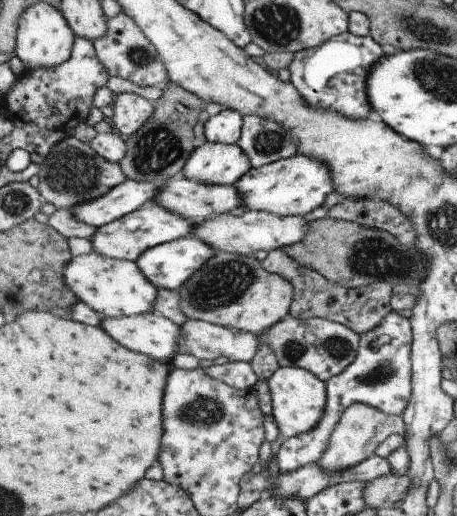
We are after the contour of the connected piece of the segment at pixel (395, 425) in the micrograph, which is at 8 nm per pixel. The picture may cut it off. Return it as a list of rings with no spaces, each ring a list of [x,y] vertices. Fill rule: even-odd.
[[[353,403],[343,415],[343,419],[339,421],[339,425],[335,427],[335,431],[329,439],[329,447],[318,463],[321,465],[323,473],[327,473],[327,475],[343,473],[375,455],[377,445],[381,445],[393,433],[398,434],[401,440],[405,440],[406,423],[402,416],[389,415],[367,403]]]

